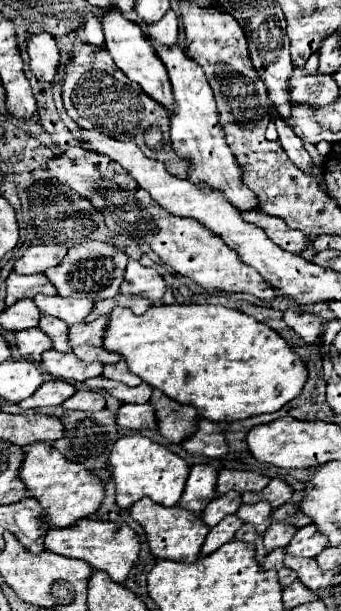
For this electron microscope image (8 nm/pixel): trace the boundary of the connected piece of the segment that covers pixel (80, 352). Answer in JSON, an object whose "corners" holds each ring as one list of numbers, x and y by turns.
{"corners":[[80,345,78,349,74,349,74,355,78,355,82,361,102,361,104,365,116,363,122,359,116,353,108,353,102,347,92,347,92,345]]}

